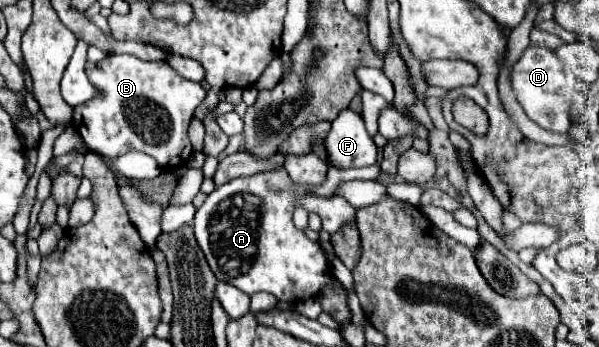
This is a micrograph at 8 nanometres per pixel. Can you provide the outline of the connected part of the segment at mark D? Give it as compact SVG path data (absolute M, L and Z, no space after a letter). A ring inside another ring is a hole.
M529 45L523 55L517 59L513 65L513 75L511 75L511 87L521 103L523 111L531 121L535 121L539 127L551 131L551 133L567 133L571 127L567 107L563 105L563 97L567 93L565 89L565 73L563 73L563 63L555 57L551 49L545 47L535 47Z

